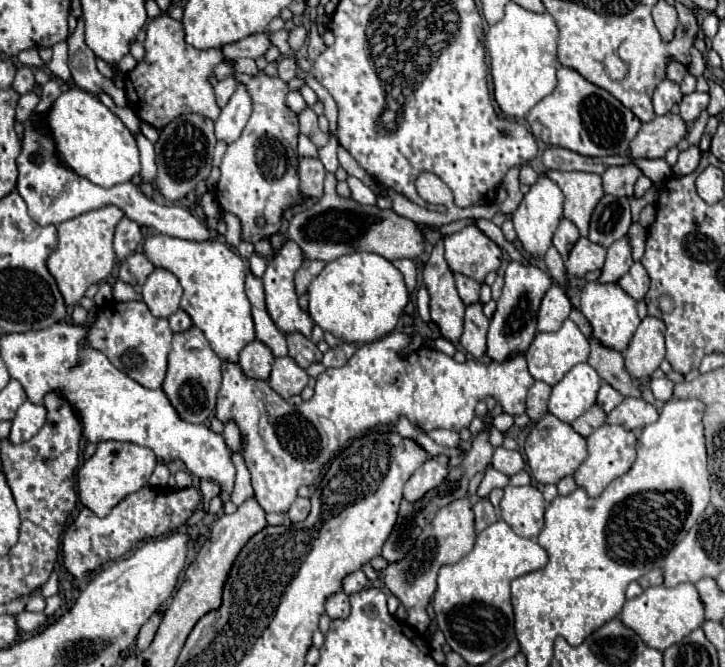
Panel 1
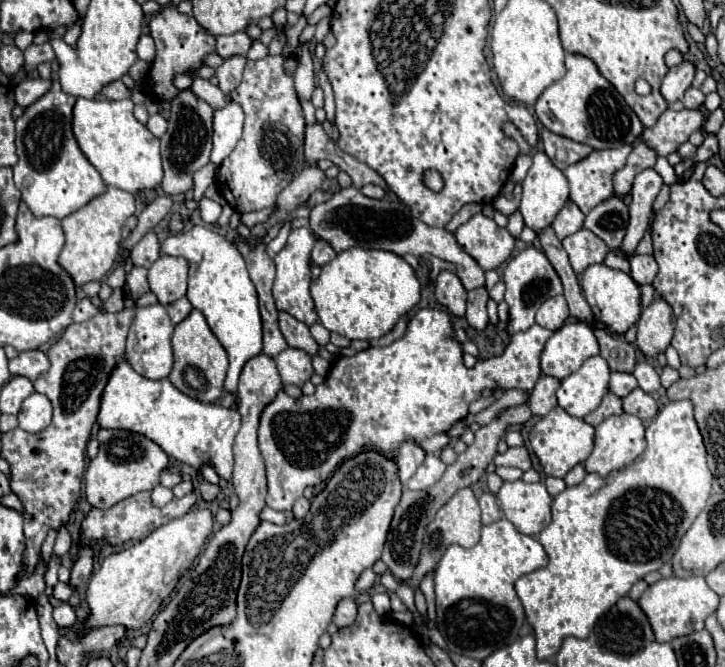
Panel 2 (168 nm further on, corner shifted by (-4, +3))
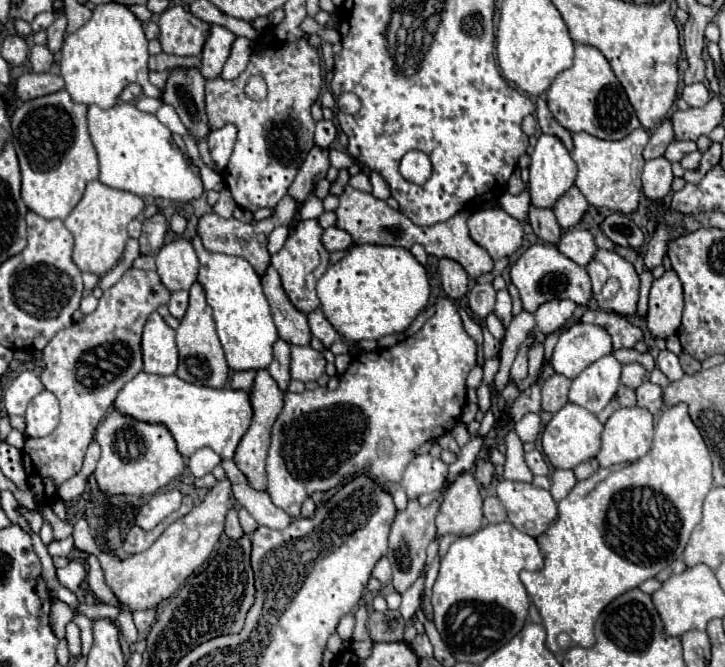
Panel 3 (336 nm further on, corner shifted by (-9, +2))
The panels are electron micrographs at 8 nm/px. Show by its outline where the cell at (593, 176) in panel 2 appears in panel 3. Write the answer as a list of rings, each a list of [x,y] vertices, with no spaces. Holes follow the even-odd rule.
[[[643,128],[631,132],[627,138],[609,142],[609,140],[599,140],[591,134],[579,132],[573,134],[573,160],[577,164],[577,180],[575,186],[583,192],[587,202],[595,208],[609,208],[615,212],[633,212],[639,204],[639,192],[641,192],[641,170],[643,170],[643,148],[647,144],[649,136]]]

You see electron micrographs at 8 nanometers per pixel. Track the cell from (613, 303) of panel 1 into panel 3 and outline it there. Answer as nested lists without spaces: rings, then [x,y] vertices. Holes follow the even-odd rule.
[[[597,250],[595,258],[587,264],[587,272],[593,282],[593,298],[601,310],[609,310],[621,316],[635,316],[637,298],[639,298],[639,278],[635,268],[615,252]]]

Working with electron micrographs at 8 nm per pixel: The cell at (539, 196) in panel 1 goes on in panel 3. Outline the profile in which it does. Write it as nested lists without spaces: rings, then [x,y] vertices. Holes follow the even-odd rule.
[[[541,134],[531,156],[531,206],[553,208],[555,200],[575,184],[577,166],[557,136]]]

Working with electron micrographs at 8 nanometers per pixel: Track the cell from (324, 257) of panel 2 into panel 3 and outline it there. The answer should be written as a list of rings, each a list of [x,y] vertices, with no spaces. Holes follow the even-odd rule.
[[[331,226],[331,228],[327,228],[323,232],[323,240],[321,242],[323,242],[327,252],[339,252],[339,250],[347,250],[351,246],[351,236],[347,232]]]

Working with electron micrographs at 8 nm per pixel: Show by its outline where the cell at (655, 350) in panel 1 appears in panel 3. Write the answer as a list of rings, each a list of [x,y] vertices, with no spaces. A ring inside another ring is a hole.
[[[665,260],[663,266],[665,266],[663,278],[655,280],[649,292],[647,328],[653,338],[667,340],[677,332],[681,324],[683,288],[677,274],[671,270],[669,260]]]

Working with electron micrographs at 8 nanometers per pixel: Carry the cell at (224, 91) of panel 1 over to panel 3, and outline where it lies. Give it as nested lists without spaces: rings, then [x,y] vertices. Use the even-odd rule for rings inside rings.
[[[237,38],[237,40],[233,42],[231,54],[229,54],[229,58],[227,58],[225,66],[223,66],[223,72],[221,72],[223,80],[237,80],[237,78],[239,78],[239,74],[241,74],[241,72],[247,68],[247,64],[249,64],[251,48],[253,48],[253,44],[251,44],[251,40],[247,40],[247,38]]]

